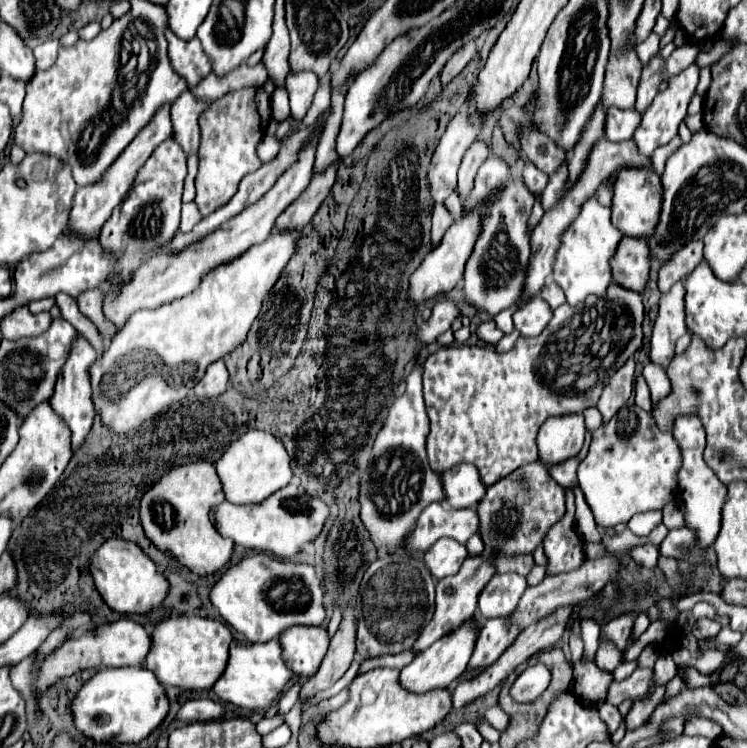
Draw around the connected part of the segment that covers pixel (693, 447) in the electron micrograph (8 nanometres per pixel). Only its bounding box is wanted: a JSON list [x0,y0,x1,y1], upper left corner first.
[674,417,726,547]

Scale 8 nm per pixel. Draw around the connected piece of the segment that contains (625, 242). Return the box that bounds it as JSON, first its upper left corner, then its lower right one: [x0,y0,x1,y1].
[612,237,650,293]

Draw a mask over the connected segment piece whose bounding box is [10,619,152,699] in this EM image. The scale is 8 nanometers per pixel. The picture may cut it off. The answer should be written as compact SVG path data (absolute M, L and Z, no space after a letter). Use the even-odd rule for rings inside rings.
M120 619L116 623L108 623L108 625L100 625L96 631L82 631L74 637L70 637L66 643L62 643L38 669L32 667L34 657L24 659L22 663L18 663L16 667L12 667L12 685L26 697L32 699L32 687L36 687L40 691L40 695L58 679L74 675L82 669L96 669L100 671L102 667L142 667L146 655L150 653L152 647L152 639L150 633L136 621L132 619Z

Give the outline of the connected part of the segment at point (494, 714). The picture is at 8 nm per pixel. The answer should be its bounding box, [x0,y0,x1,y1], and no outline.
[484,711,510,731]

